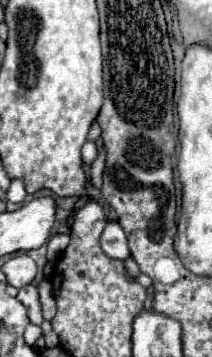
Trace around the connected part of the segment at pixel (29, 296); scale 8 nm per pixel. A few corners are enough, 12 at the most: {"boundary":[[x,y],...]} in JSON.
{"boundary":[[33,284],[19,290],[17,300],[27,308],[29,320],[41,324],[39,294]]}

